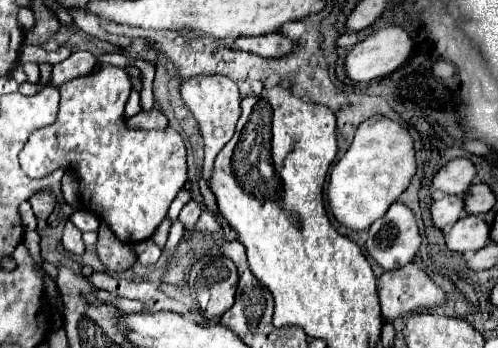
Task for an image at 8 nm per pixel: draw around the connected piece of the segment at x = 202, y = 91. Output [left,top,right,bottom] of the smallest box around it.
[181,75,241,181]

